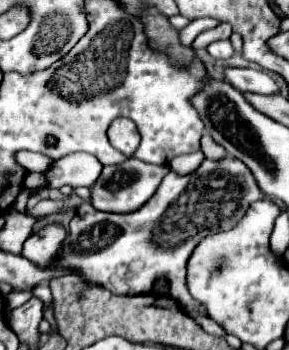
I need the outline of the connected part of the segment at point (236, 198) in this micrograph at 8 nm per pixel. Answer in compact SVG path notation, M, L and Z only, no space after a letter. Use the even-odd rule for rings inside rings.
M229 155L223 161L203 161L189 175L177 175L175 171L169 171L163 177L157 193L141 209L137 209L133 213L127 213L127 215L103 213L103 211L95 209L91 203L83 203L75 211L75 217L71 221L71 233L63 243L63 253L59 257L59 265L77 269L81 279L85 279L87 283L103 285L111 293L117 293L117 295L147 295L147 293L151 293L153 281L157 277L165 275L171 285L171 297L177 299L187 309L189 315L207 315L207 309L203 309L203 305L197 303L187 293L187 283L185 283L187 261L189 261L195 245L199 245L199 241L203 241L203 237L235 227L241 221L243 213L247 213L247 209L255 201L261 201L261 199L271 201L271 197L267 197L259 189L257 181L251 175L251 171L247 169L247 165L243 165L239 159L229 157Z

